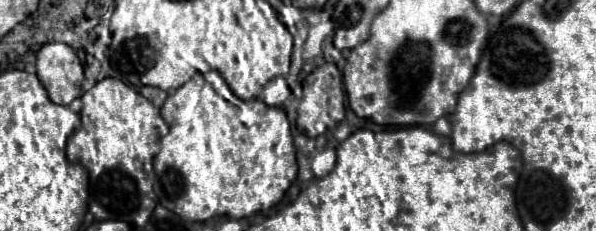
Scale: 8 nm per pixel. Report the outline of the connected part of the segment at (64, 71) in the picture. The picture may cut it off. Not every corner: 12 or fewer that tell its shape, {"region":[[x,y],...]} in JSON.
{"region":[[44,44],[36,74],[56,104],[82,96],[84,68],[64,44]]}

